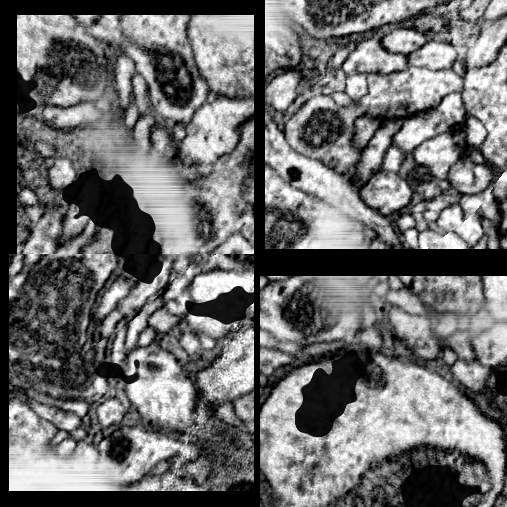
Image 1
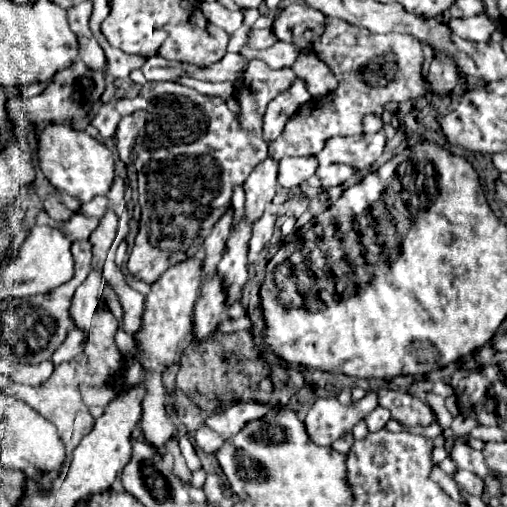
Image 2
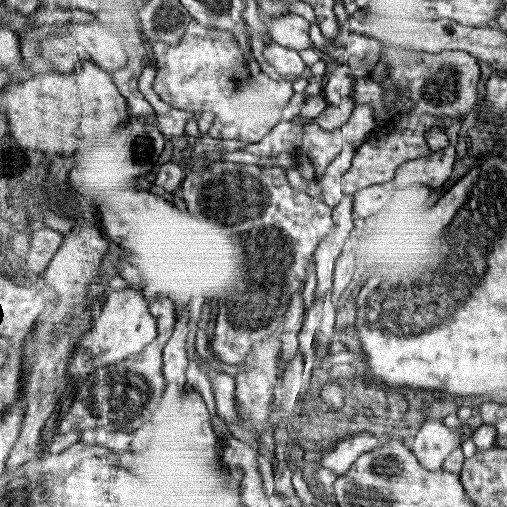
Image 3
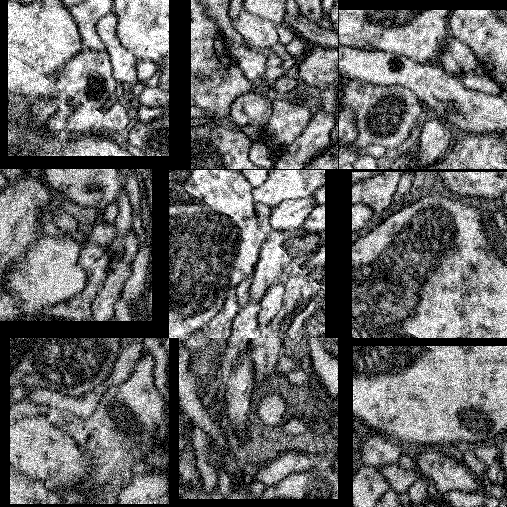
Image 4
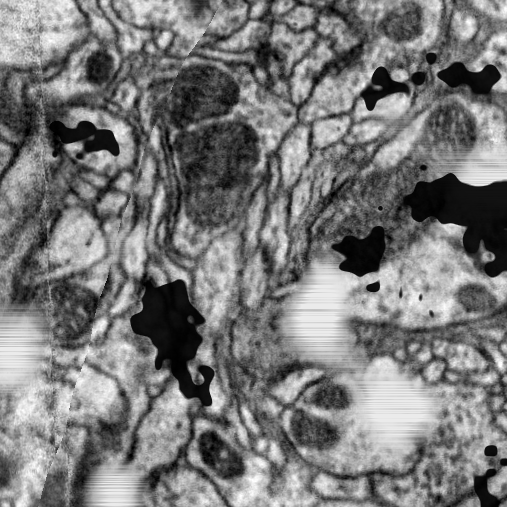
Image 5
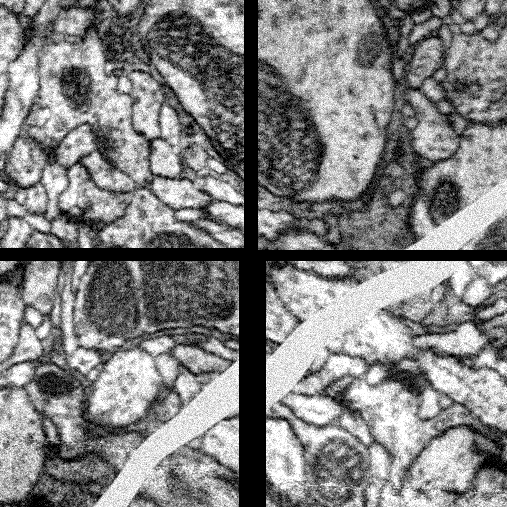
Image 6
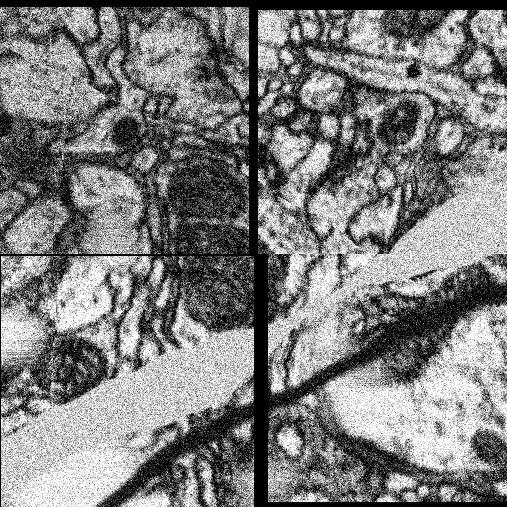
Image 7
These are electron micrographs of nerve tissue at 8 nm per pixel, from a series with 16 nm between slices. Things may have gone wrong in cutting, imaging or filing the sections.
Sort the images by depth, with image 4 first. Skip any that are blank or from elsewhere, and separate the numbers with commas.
4, 1, 7, 3, 5, 2, 6

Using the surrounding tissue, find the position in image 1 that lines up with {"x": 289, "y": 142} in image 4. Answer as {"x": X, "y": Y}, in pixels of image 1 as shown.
{"x": 443, "y": 134}

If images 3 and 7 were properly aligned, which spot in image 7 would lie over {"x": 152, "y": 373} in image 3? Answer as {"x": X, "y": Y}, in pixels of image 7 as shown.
{"x": 105, "y": 348}

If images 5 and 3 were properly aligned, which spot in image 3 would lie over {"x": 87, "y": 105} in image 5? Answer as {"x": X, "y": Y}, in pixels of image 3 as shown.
{"x": 132, "y": 189}

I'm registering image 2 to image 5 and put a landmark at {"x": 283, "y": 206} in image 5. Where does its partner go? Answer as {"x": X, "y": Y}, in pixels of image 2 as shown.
{"x": 243, "y": 241}

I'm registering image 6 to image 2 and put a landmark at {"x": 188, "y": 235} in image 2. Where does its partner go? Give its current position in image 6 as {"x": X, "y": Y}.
{"x": 220, "y": 277}

